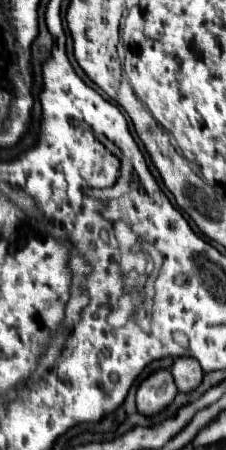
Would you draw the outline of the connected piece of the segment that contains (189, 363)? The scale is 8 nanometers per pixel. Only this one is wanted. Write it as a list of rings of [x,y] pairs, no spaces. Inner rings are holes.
[[[178,356],[172,364],[172,376],[180,392],[194,390],[202,380],[202,368],[192,356]]]

